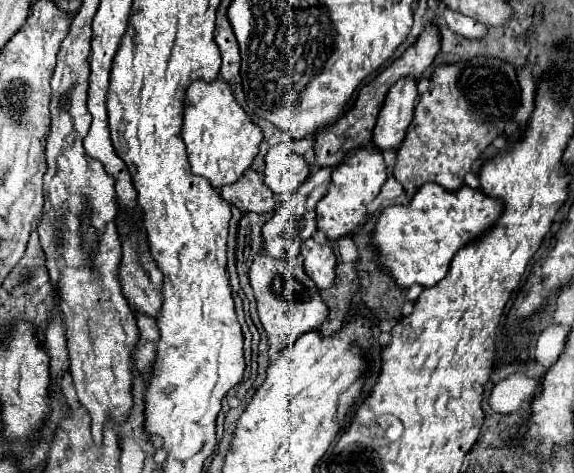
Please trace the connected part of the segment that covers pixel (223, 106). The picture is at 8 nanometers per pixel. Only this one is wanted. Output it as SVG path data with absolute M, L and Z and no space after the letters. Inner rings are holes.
M194 80L184 98L182 138L188 148L192 172L208 178L218 190L224 184L236 182L250 168L262 142L262 130L248 118L224 80Z

